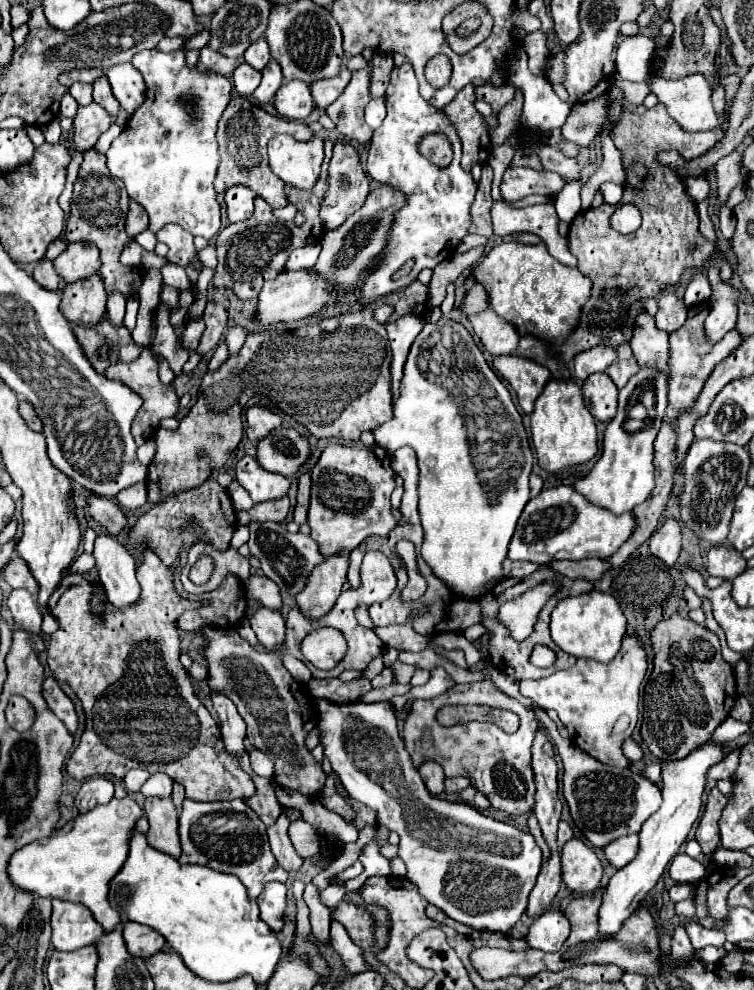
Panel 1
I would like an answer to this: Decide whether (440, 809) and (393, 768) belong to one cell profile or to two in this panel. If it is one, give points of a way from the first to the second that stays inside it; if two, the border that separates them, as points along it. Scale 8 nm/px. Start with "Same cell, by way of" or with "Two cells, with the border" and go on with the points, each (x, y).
Same cell, by way of (411, 789)

